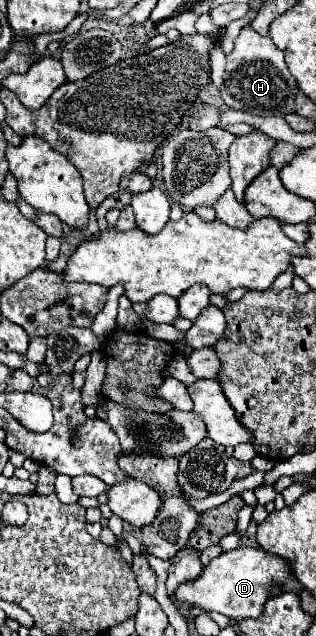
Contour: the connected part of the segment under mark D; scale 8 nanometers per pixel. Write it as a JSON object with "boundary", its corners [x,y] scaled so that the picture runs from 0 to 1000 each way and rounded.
{"boundary":[[[747,862],[677,877],[608,915],[563,921],[563,928],[551,931],[551,947],[582,947],[639,956],[646,962],[690,962],[728,975],[816,972],[848,943],[854,921],[886,921],[886,915],[911,906],[911,896],[911,884],[823,862]]]}

